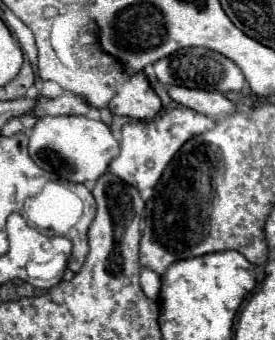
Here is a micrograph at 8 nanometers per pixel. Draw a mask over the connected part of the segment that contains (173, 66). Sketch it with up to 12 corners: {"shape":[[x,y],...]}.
{"shape":[[182,48],[154,62],[162,84],[242,90],[220,52]]}

